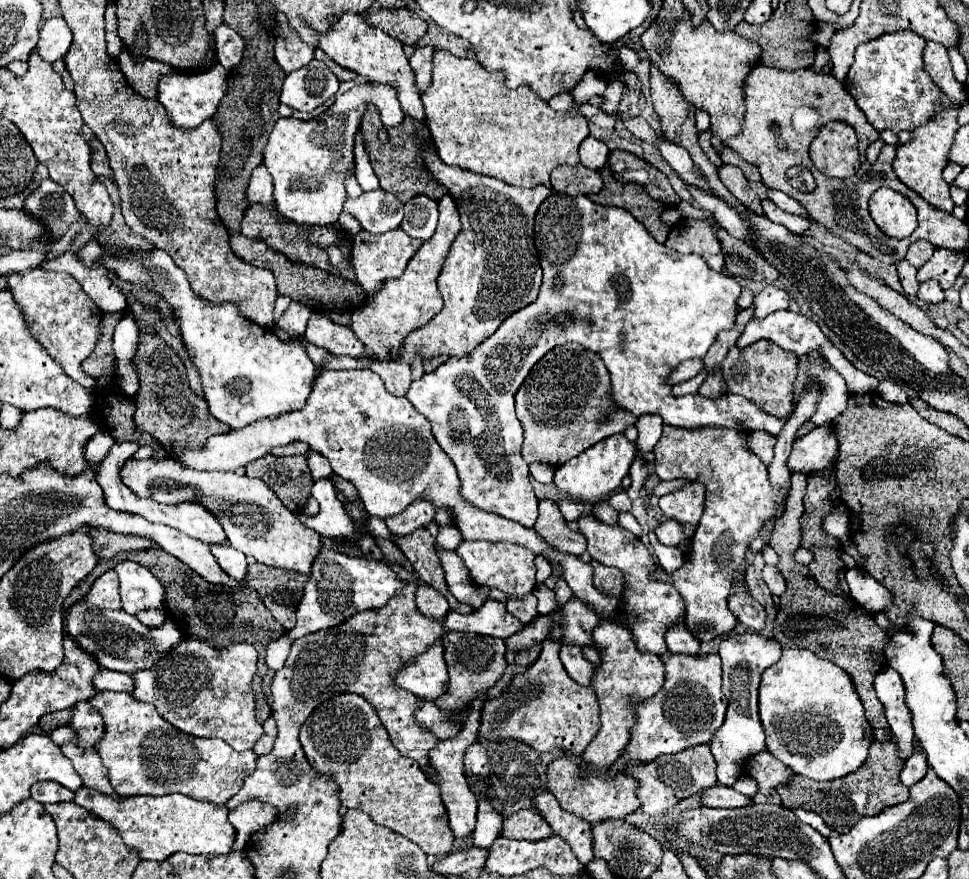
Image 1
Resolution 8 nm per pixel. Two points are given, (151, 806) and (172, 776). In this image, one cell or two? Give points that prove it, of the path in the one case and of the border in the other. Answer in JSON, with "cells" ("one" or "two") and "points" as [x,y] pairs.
{"cells":"two","points":[[118,797],[124,798],[132,795],[162,796],[183,793],[200,801],[209,801],[220,805],[226,804]]}

